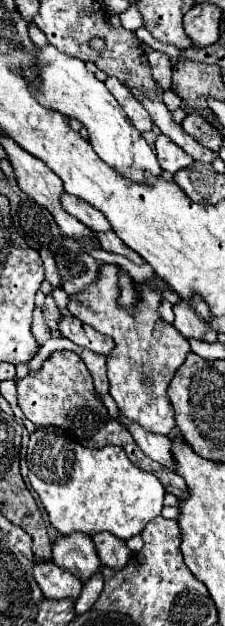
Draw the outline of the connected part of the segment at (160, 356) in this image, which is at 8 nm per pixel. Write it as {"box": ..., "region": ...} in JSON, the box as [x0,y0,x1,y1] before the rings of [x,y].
{"box":[67,264,189,436],"region":[[[101,264],[95,284],[89,284],[89,288],[83,288],[77,296],[69,296],[67,310],[97,332],[113,338],[115,348],[107,356],[107,376],[109,392],[119,410],[129,420],[139,422],[145,430],[169,436],[175,428],[175,420],[167,388],[175,370],[189,354],[189,342],[161,318],[161,290],[149,286],[147,280],[135,284],[139,296],[137,304],[131,310],[125,310],[119,304],[119,272],[121,270],[115,264]]]}

